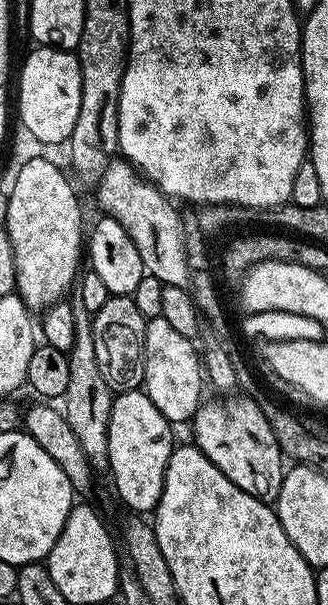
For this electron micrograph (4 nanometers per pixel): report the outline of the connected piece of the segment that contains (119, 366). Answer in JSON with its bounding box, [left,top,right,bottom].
[93,296,146,392]

